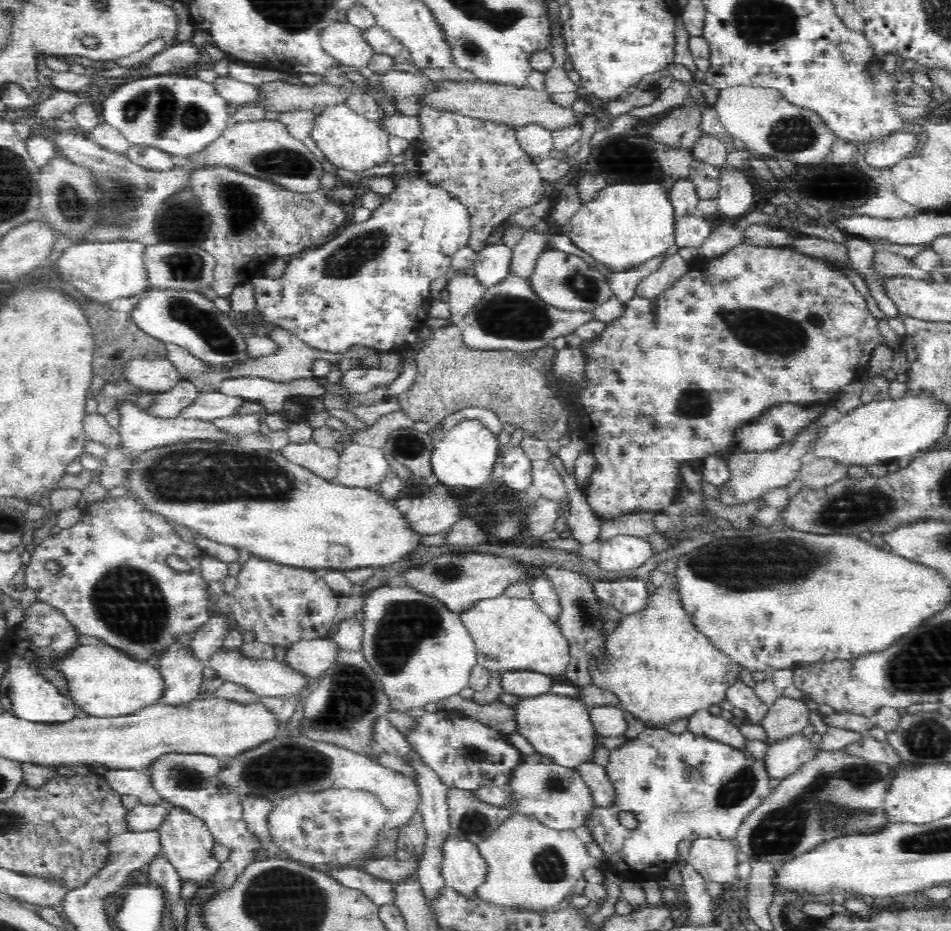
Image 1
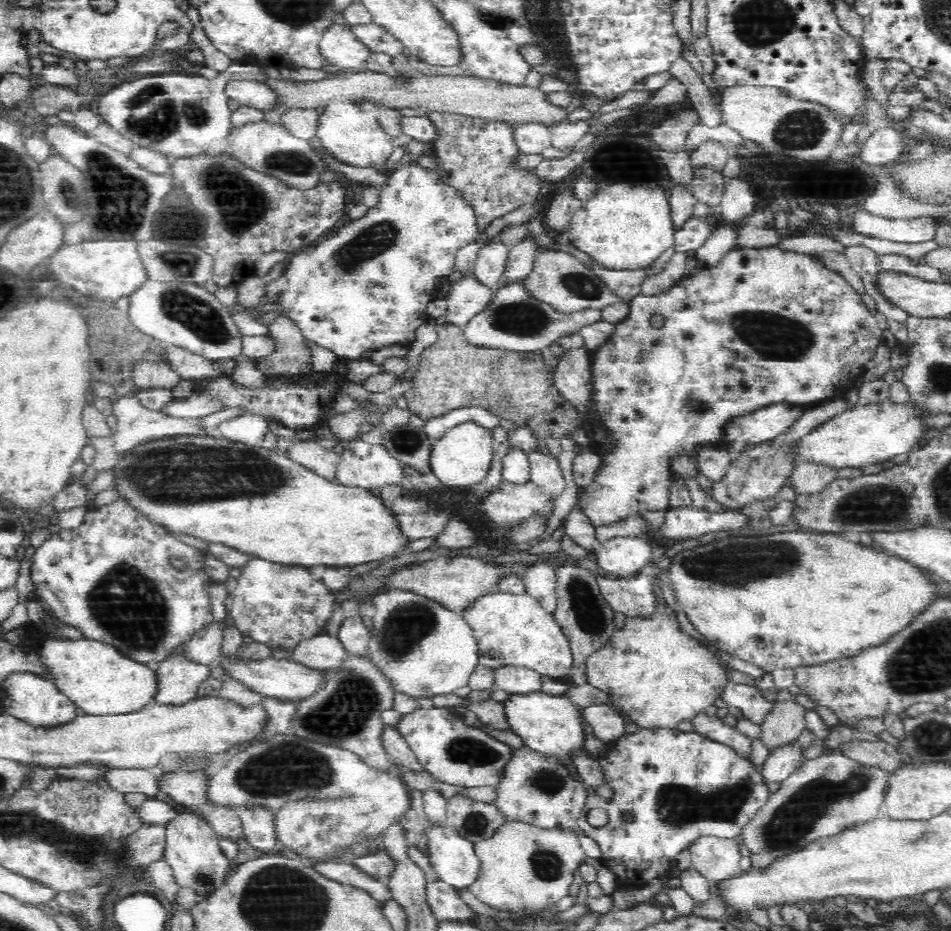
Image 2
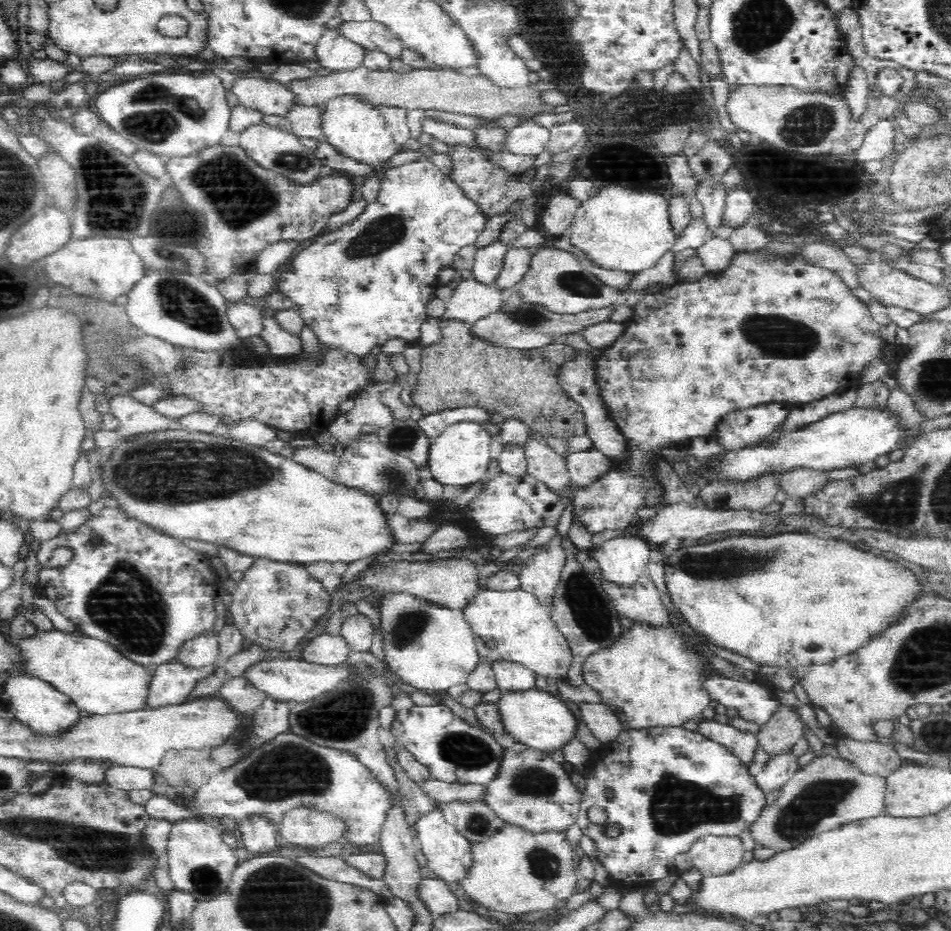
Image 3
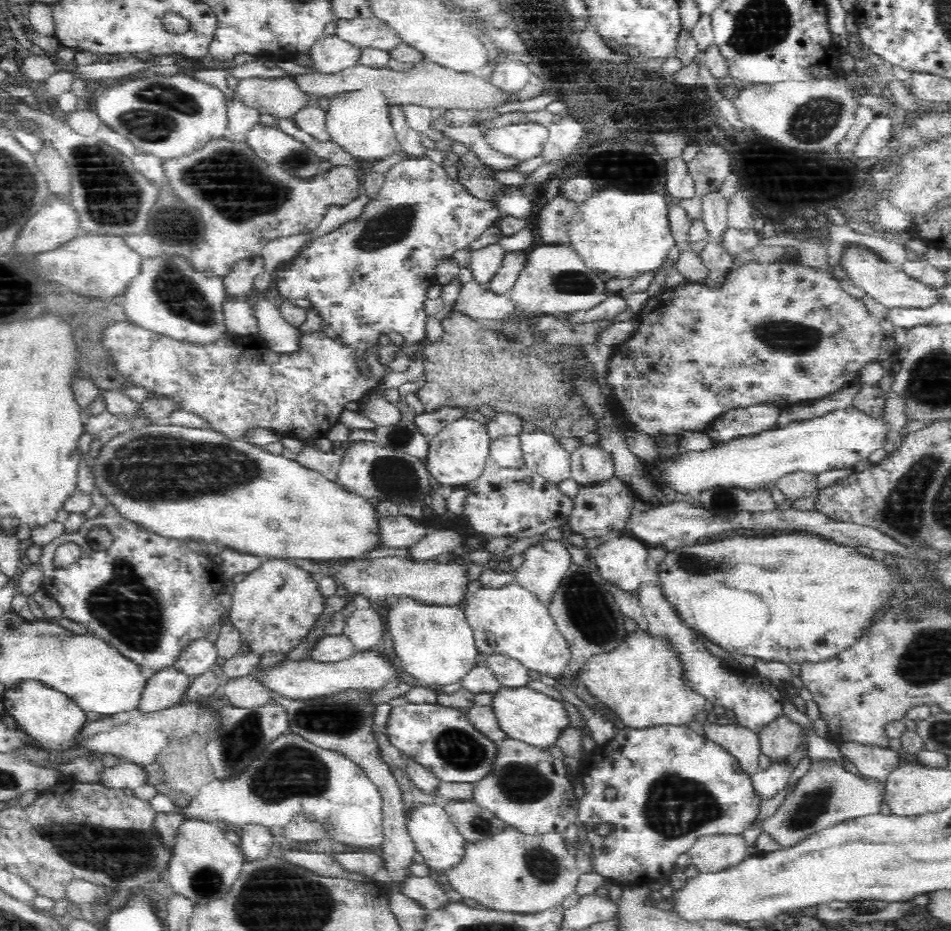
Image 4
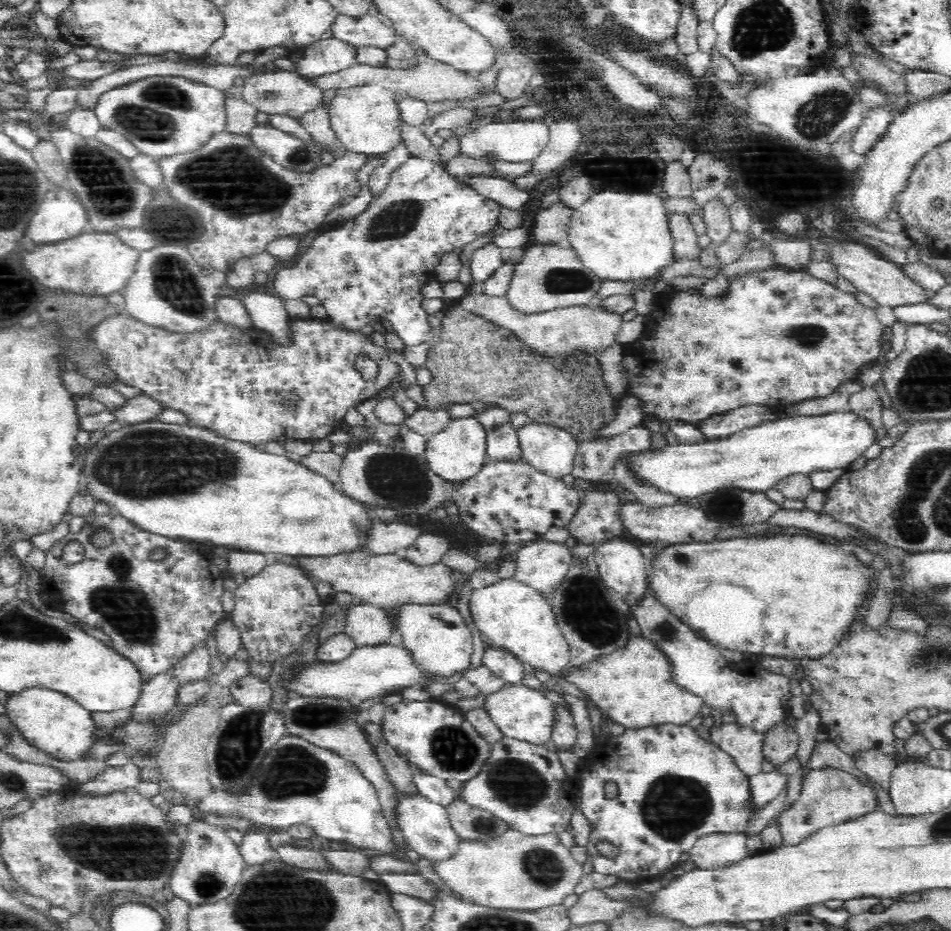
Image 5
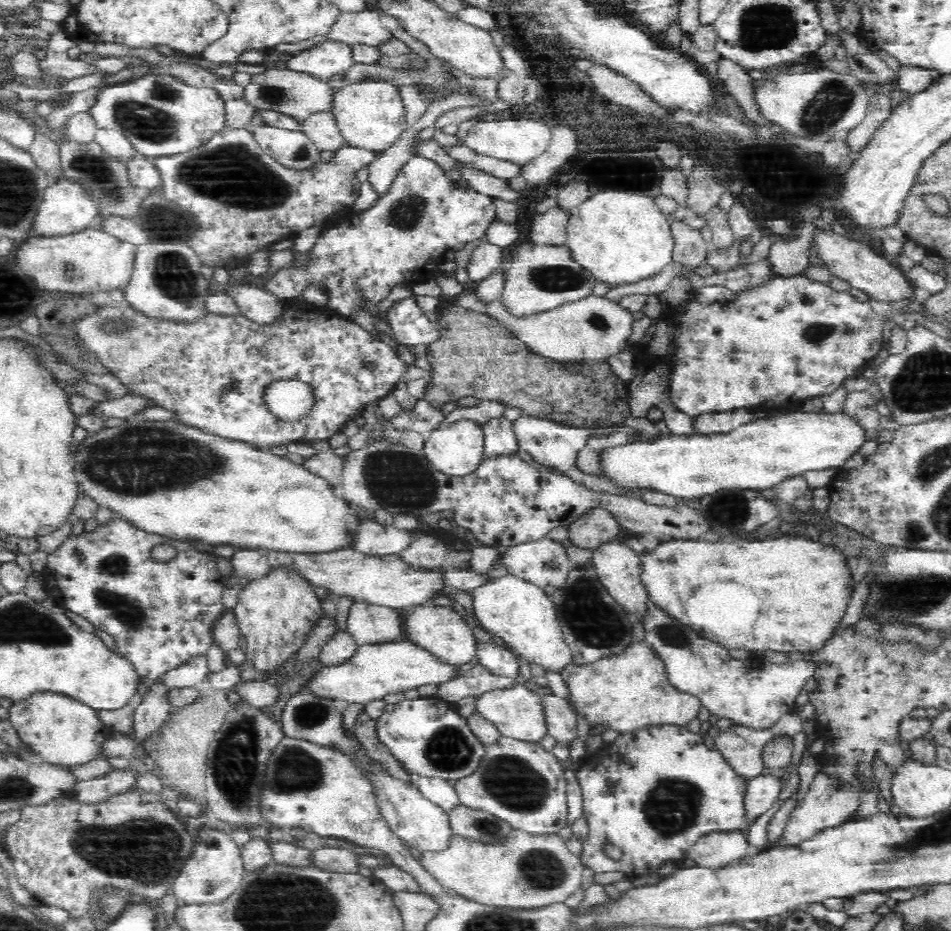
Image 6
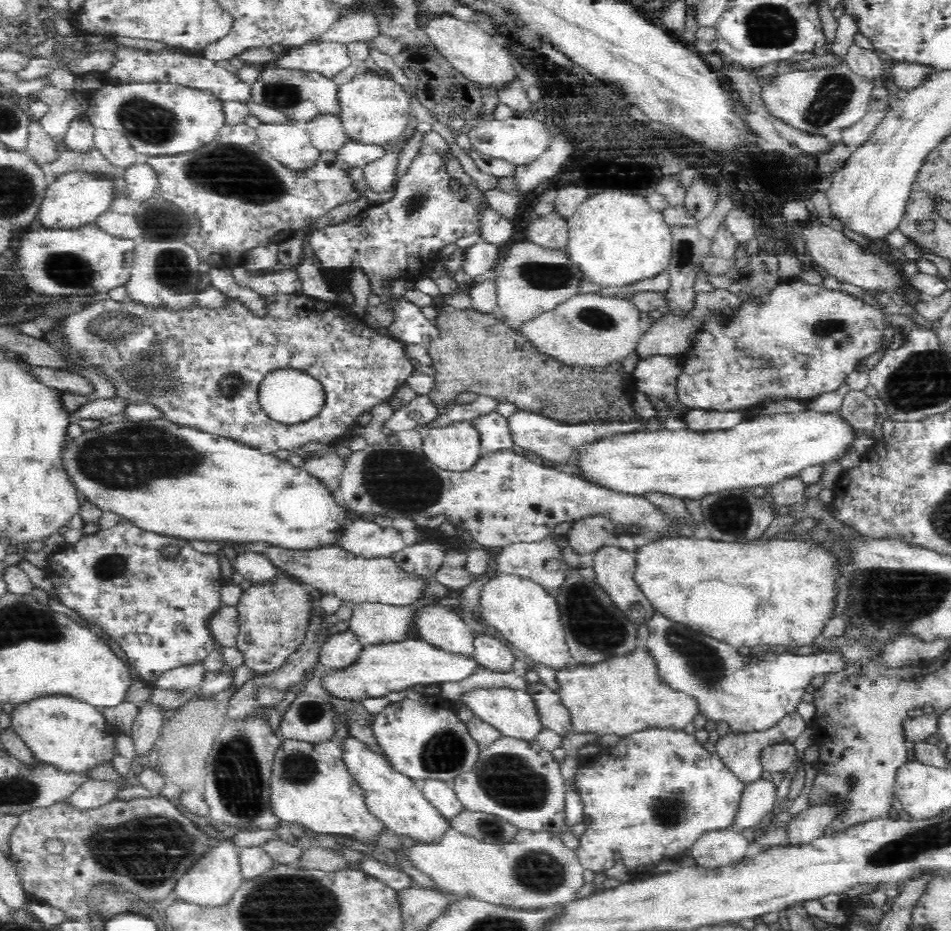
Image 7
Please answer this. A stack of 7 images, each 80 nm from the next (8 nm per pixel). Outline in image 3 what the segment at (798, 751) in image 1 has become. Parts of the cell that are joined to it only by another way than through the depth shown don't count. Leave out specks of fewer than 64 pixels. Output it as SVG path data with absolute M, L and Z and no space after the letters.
M786 750L786 752L771 755L764 770L756 774L755 778L758 785L761 785L764 791L769 792L775 787L782 787L799 768L797 754L794 756L791 750Z

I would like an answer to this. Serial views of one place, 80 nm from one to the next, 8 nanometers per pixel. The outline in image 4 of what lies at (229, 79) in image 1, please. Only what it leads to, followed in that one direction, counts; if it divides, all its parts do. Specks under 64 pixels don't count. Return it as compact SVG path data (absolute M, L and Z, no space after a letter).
M290 77L240 78L234 90L237 96L235 99L241 104L278 119L290 119L298 108L312 104L298 90L294 78Z

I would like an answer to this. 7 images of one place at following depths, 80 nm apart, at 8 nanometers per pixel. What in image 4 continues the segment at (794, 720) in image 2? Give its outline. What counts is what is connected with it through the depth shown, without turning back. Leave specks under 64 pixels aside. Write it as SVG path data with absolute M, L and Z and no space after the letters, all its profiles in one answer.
M783 714L758 732L760 750L773 760L791 754L802 740L802 727Z

